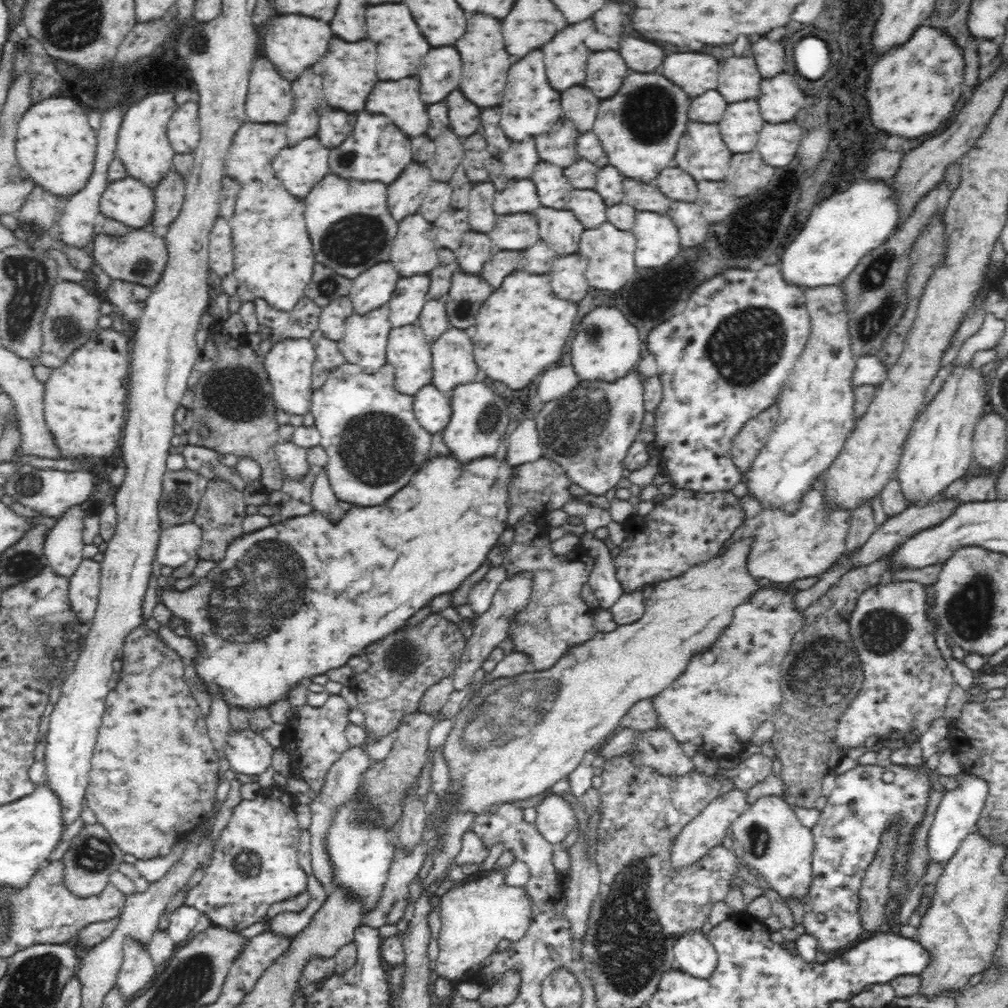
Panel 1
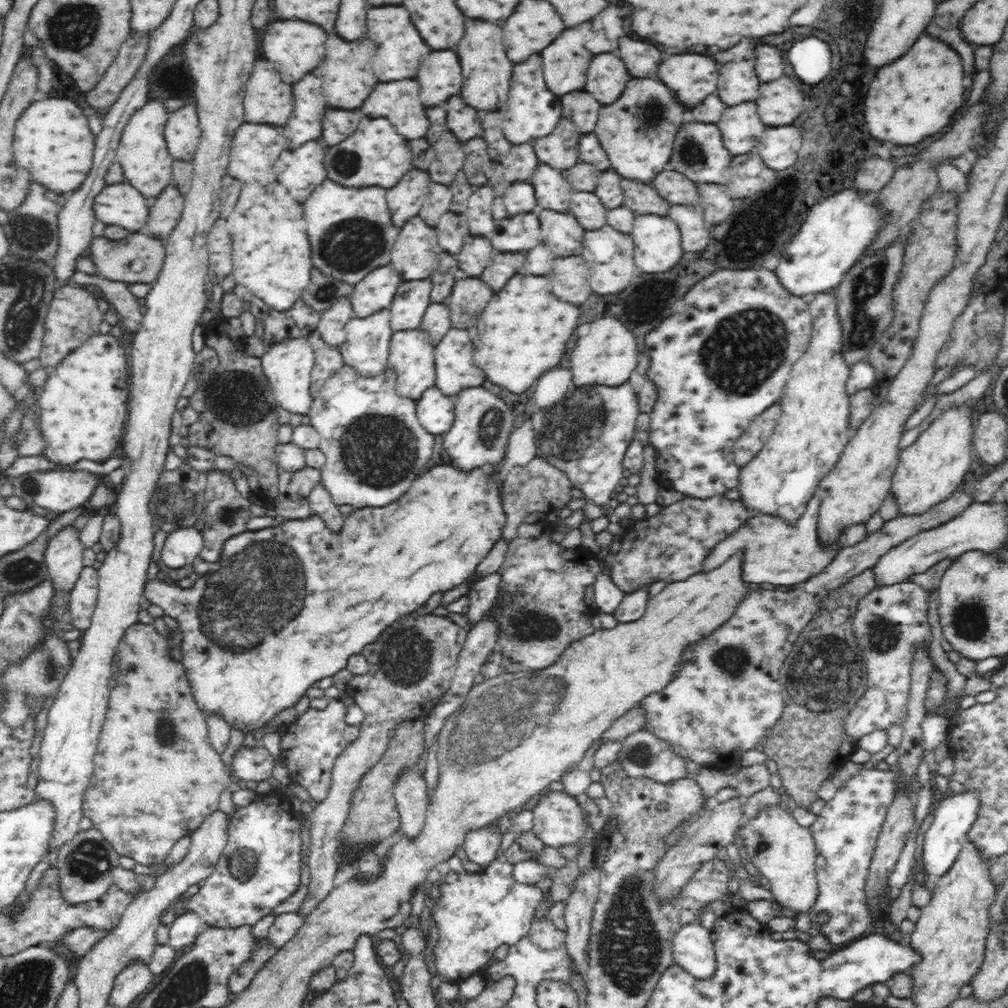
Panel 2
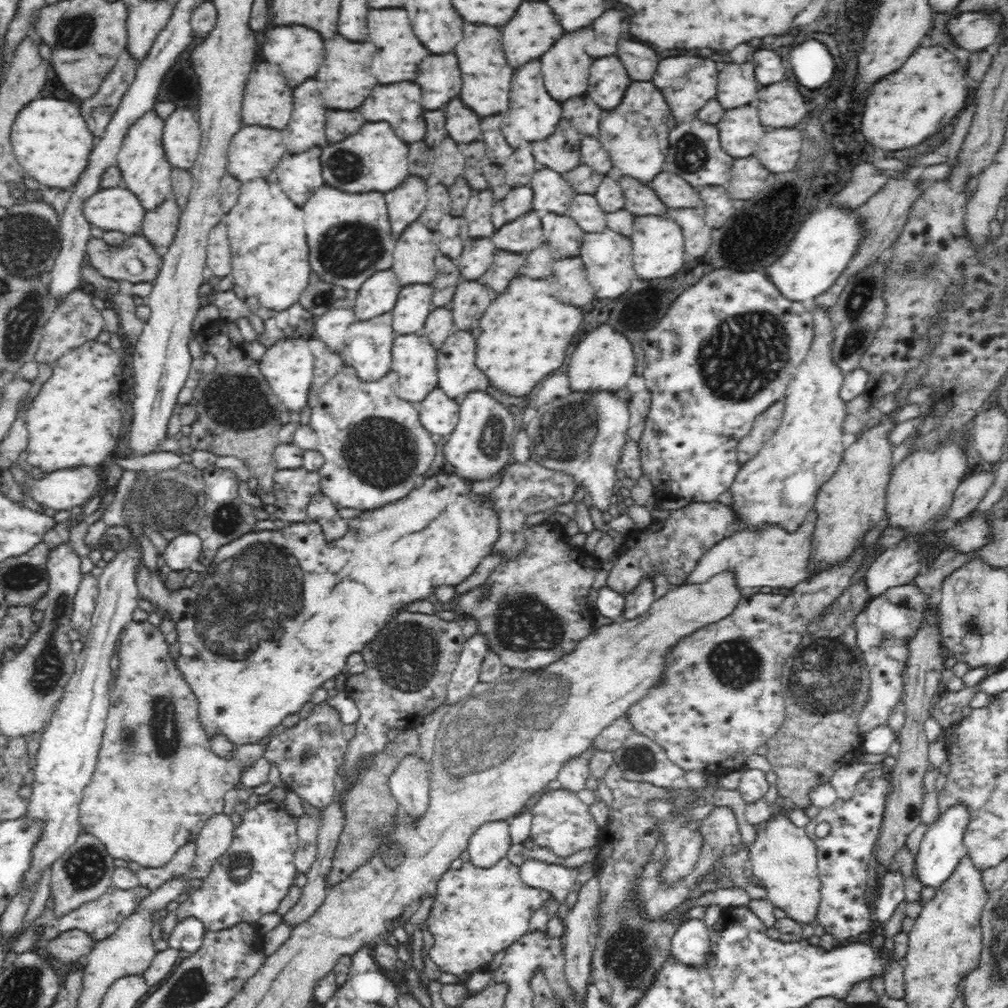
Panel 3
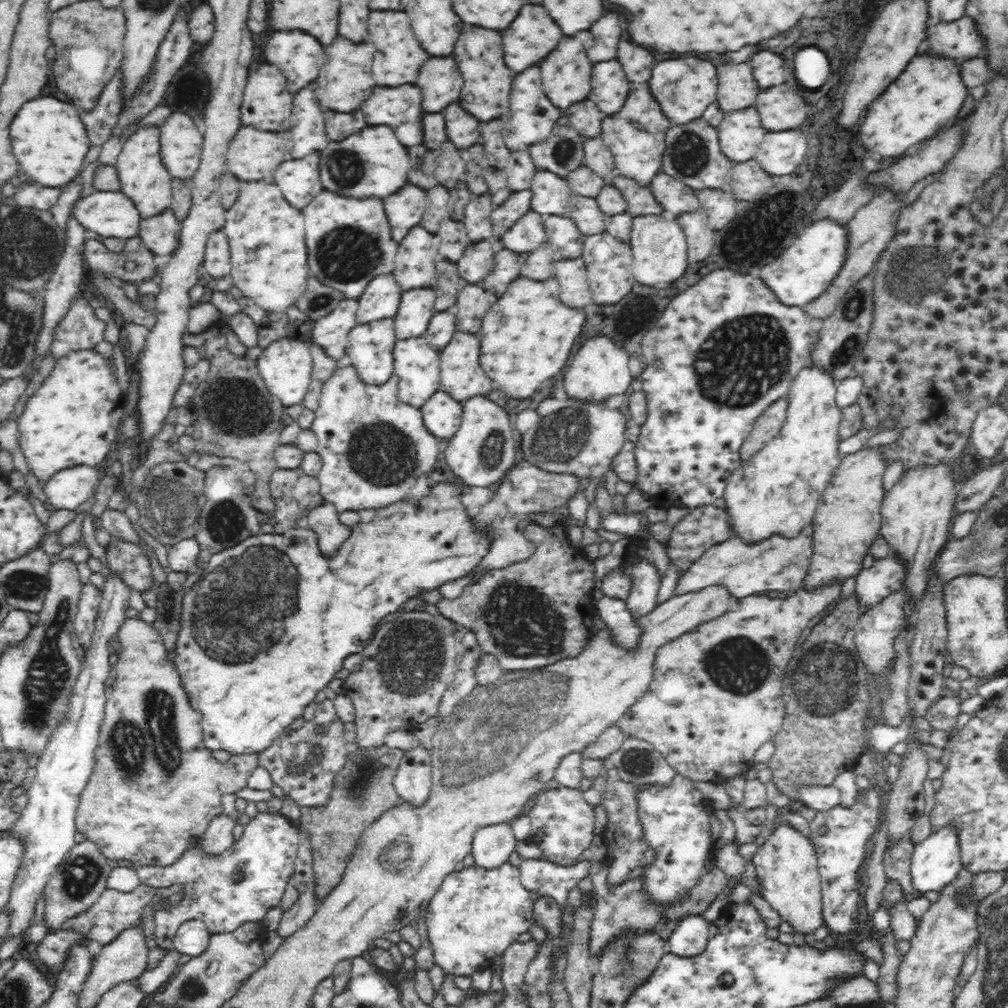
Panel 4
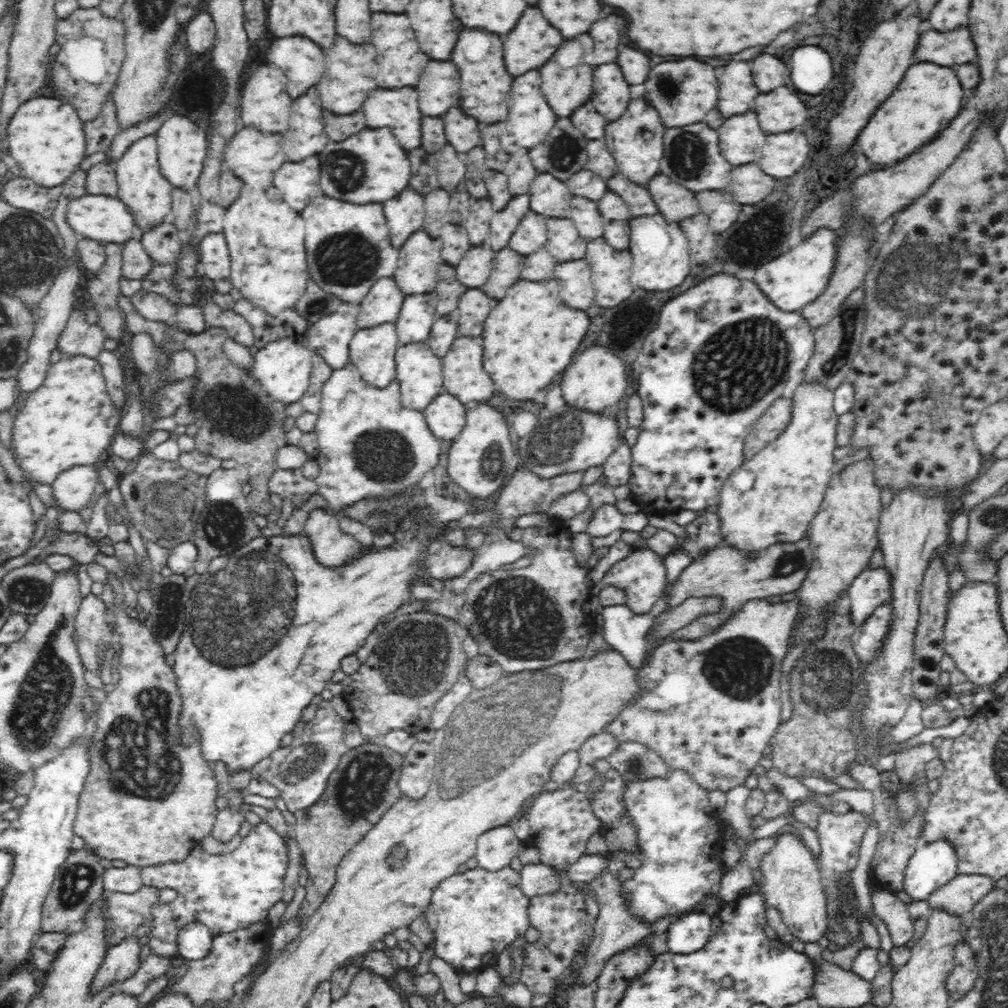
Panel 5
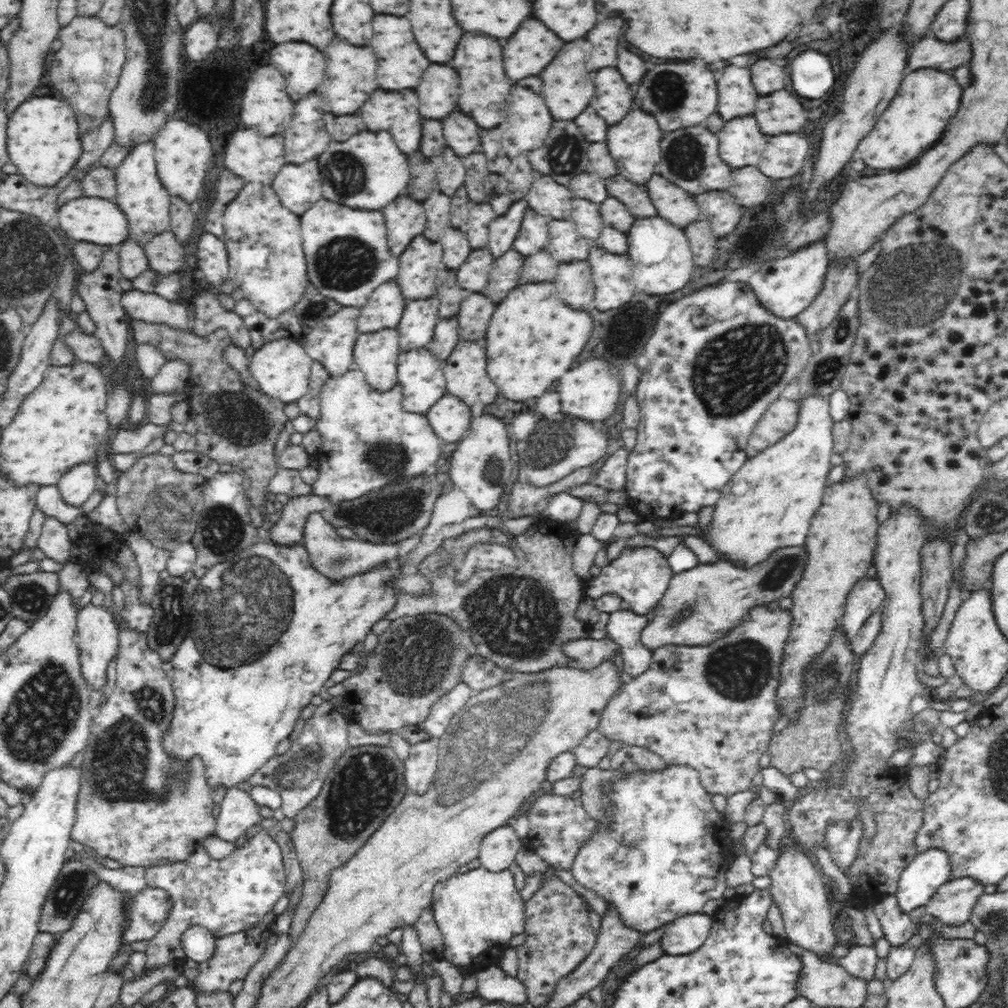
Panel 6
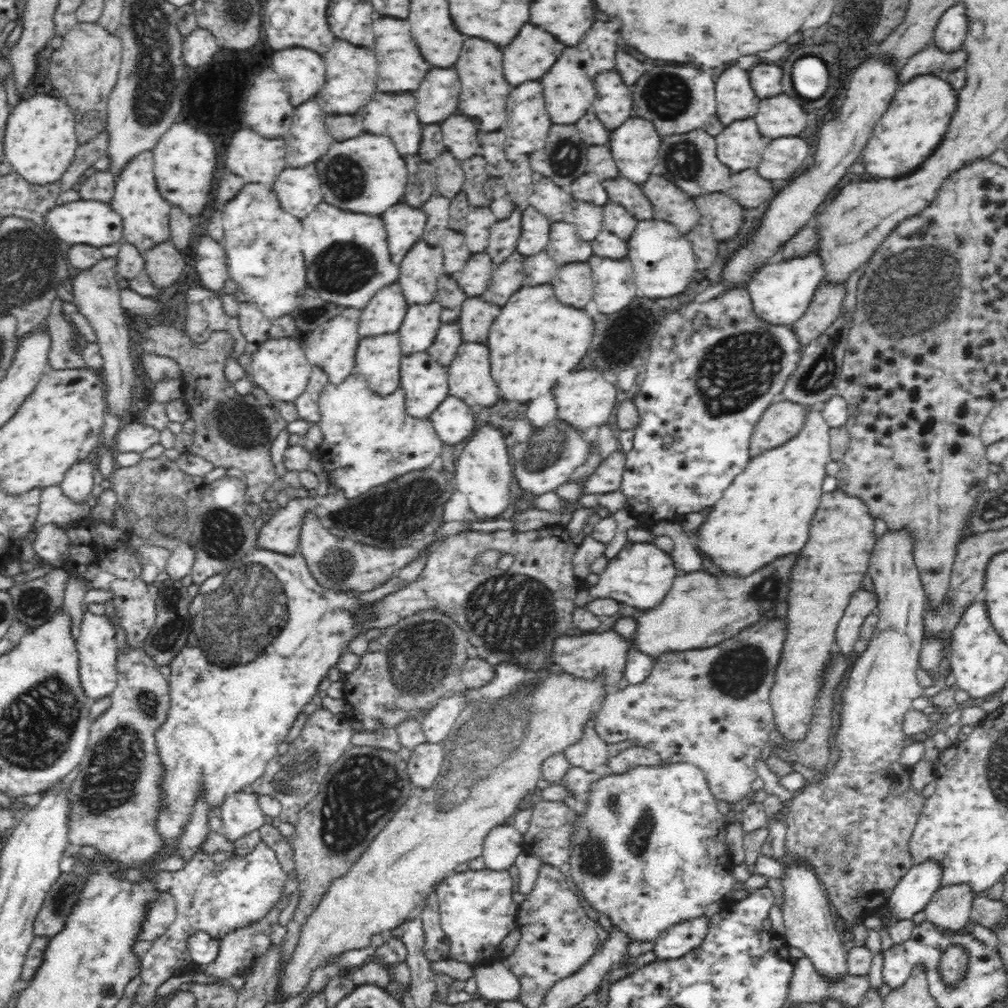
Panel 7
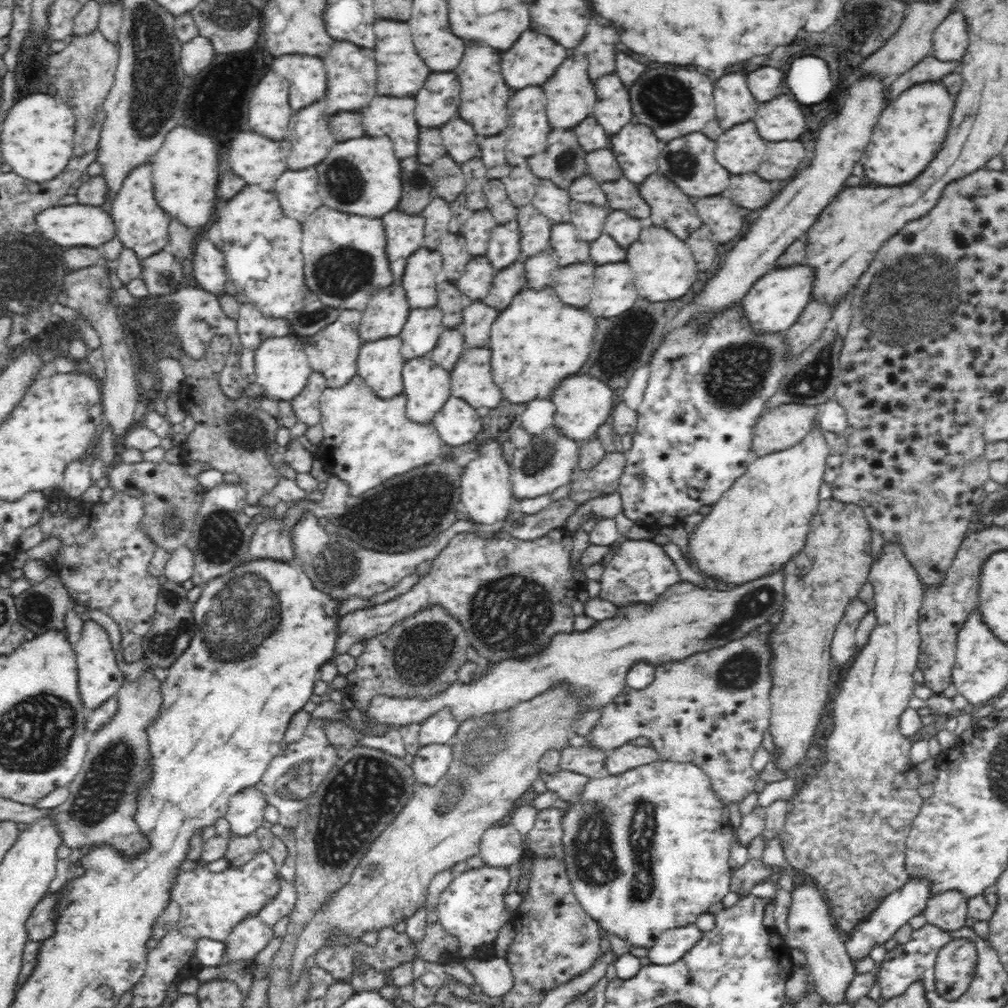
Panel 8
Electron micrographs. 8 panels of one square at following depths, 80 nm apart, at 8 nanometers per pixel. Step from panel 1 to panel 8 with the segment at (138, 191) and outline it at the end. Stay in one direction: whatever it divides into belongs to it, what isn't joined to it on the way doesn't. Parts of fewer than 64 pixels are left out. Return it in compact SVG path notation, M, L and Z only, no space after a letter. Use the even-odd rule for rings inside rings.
M74 203L68 206L48 208L36 217L37 234L44 239L62 247L87 246L99 248L105 242L112 240L117 233L113 218L101 205L81 205Z

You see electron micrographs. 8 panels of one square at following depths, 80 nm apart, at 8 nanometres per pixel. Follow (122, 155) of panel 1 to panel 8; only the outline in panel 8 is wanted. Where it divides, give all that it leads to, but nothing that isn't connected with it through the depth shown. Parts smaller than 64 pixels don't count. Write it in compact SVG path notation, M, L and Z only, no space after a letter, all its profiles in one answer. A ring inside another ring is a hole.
M149 164L135 166L127 173L121 188L110 204L110 216L115 223L118 240L124 247L133 249L138 259L142 260L168 249L169 225L171 218L163 212L154 196L152 169Z

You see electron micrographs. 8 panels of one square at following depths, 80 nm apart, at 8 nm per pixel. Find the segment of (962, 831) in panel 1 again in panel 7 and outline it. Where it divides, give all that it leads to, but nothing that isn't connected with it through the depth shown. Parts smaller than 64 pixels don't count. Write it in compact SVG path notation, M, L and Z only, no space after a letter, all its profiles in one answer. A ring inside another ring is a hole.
M937 860L914 864L898 881L879 917L887 929L890 921L911 919L922 912L932 895L940 889L942 866Z

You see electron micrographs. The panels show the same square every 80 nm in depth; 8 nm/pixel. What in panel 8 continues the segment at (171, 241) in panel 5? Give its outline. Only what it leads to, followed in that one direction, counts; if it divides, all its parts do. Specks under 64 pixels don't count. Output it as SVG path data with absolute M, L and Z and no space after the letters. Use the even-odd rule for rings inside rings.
M167 249L141 260L145 286L150 296L169 295L182 280L183 263Z

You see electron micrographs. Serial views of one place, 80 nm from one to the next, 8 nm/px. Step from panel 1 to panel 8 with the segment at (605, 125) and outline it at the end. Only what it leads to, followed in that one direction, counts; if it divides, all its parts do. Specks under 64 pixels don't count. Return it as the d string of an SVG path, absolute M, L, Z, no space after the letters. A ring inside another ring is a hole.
M633 121L611 136L609 143L623 176L637 185L657 172L657 158L662 147L662 143L654 136L653 129Z

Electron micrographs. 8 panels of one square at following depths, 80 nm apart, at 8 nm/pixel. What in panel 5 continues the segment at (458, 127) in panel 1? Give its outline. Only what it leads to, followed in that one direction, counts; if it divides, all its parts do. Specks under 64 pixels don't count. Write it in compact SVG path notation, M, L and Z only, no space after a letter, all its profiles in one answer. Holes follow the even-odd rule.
M450 108L444 114L444 130L447 142L460 156L476 147L482 147L480 124L461 109Z

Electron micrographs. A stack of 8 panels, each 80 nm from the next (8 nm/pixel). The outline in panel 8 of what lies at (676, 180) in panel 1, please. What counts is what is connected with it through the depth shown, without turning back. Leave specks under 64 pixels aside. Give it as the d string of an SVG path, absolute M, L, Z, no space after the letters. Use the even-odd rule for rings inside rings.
M658 172L651 174L648 180L638 184L638 192L650 205L651 216L647 220L650 225L670 229L674 235L688 242L703 232L703 221L696 211L694 199L682 192L682 189L669 178Z

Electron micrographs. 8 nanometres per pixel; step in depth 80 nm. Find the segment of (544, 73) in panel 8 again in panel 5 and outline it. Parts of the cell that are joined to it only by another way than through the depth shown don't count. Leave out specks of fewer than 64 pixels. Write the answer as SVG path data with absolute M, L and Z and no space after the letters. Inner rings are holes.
M528 8L516 28L504 38L504 62L512 76L540 68L560 48L562 36L552 28L538 8Z

